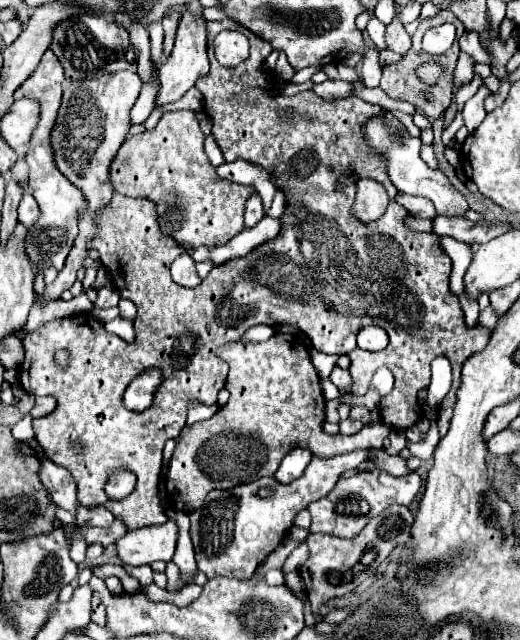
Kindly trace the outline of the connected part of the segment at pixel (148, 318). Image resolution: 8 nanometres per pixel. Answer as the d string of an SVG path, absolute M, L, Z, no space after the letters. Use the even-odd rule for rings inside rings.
M226 18L226 20L222 20L222 22L208 22L208 58L210 58L210 72L196 82L196 88L198 88L198 90L202 92L202 96L204 96L204 110L206 110L206 114L208 114L208 116L212 118L212 122L214 122L212 136L214 136L216 144L220 146L220 150L222 150L222 154L224 154L224 160L226 160L226 162L248 160L250 164L262 166L266 172L270 172L270 174L276 178L276 186L286 194L286 210L284 210L284 214L282 214L282 218L280 218L280 220L282 220L282 228L280 228L278 236L272 238L272 240L268 240L268 242L264 242L264 244L260 244L260 246L254 248L250 254L246 254L246 256L242 256L242 258L228 260L228 262L224 262L222 266L214 268L214 270L208 274L208 278L204 278L194 290L192 290L192 288L182 288L182 286L178 286L178 284L170 278L170 264L185 250L173 238L168 238L168 236L160 230L156 205L147 199L128 198L128 196L124 196L124 194L114 194L112 200L110 200L110 204L104 206L104 210L100 212L100 228L96 230L96 238L90 238L90 240L88 240L88 246L90 246L90 248L96 248L96 250L100 252L100 260L102 260L102 262L106 264L106 268L110 270L110 276L112 276L116 288L122 286L120 289L121 298L129 299L138 306L138 316L134 319L136 342L134 342L134 344L128 344L128 342L124 342L122 338L118 338L118 336L114 336L114 334L108 334L108 332L104 330L102 322L100 322L98 318L92 318L92 314L76 314L76 316L68 316L68 318L54 320L54 322L46 324L44 328L40 328L38 332L28 334L28 336L22 340L22 342L24 342L24 350L26 350L26 358L24 358L22 372L20 372L20 384L22 384L22 388L24 388L28 394L32 394L32 396L52 394L52 396L58 398L58 406L56 406L56 410L54 410L52 414L34 420L34 432L36 432L38 444L42 446L42 450L48 454L48 458L50 458L54 464L64 466L64 468L72 474L72 478L74 478L76 484L78 484L78 500L80 500L82 506L104 506L104 508L108 508L116 518L120 518L120 520L124 522L124 526L126 526L128 530L142 528L142 526L150 526L150 524L162 524L162 522L168 520L166 510L164 510L164 504L162 504L162 500L160 500L160 496L158 496L164 442L170 440L170 438L176 438L176 436L180 434L180 430L186 426L188 406L190 406L192 402L200 402L200 404L206 404L206 406L212 406L212 404L218 402L218 392L220 392L220 390L224 388L224 384L226 384L226 374L228 374L228 370L220 370L220 358L216 356L216 350L218 350L220 346L228 344L228 342L240 340L242 334L244 334L250 326L256 326L256 324L276 326L276 324L282 324L282 322L284 322L284 324L290 324L290 326L300 328L300 330L312 340L312 346L314 346L316 350L320 350L320 352L324 352L324 354L338 354L338 356L348 354L350 360L352 360L352 364L350 364L348 370L350 370L350 374L352 374L352 382L354 382L352 392L354 392L354 394L366 394L366 392L370 390L370 382L372 382L374 372L376 372L380 366L386 366L386 368L394 374L394 380L396 380L396 382L394 382L392 392L382 398L378 410L380 410L380 418L384 420L384 424L390 426L390 428L396 428L396 430L406 430L406 428L414 426L421 418L421 406L418 398L416 398L416 394L418 394L418 390L422 390L422 388L426 388L426 386L430 384L430 362L432 362L434 358L438 358L438 356L446 356L446 358L450 360L450 364L452 364L454 380L452 380L450 392L444 396L444 399L437 408L437 424L441 438L446 436L448 424L450 424L450 418L452 418L452 408L454 408L454 402L456 402L456 390L458 390L458 384L460 384L460 368L462 368L462 364L464 364L464 360L466 360L468 356L472 356L474 352L480 352L480 350L484 348L484 344L488 342L490 332L492 332L490 328L484 328L484 326L480 326L480 324L476 324L476 326L468 326L468 324L466 324L464 314L460 312L458 296L454 296L454 294L450 292L450 286L448 286L450 268L452 268L452 262L450 262L448 254L440 248L438 238L436 238L434 234L414 232L412 228L408 228L408 226L404 224L404 212L408 212L408 210L404 210L400 204L394 201L396 194L398 194L396 186L390 181L384 164L378 162L378 160L370 154L370 148L364 144L364 136L362 136L360 126L362 126L364 120L368 120L370 116L382 114L382 108L380 108L380 106L374 106L374 104L366 104L366 102L362 102L362 100L356 98L356 96L336 98L336 100L324 100L324 98L316 96L314 92L300 92L300 94L296 94L296 96L270 98L270 96L268 96L270 92L268 91L277 92L277 88L274 84L274 78L270 79L269 75L264 74L264 70L262 70L262 60L264 60L266 56L268 56L268 42L264 42L258 34L252 34L252 32L250 32L246 26L242 26L240 22L236 22L236 20L232 20L232 18ZM222 30L238 30L238 32L242 32L244 36L248 36L248 40L250 40L250 56L248 56L248 60L244 60L244 62L240 62L238 66L232 66L232 68L226 68L226 66L222 66L222 64L216 60L216 56L214 56L214 38L216 38ZM278 108L292 108L292 110L294 110L294 118L288 120L288 122L280 122L280 118L278 118ZM342 176L350 176L350 178L354 176L354 180L368 177L380 182L386 188L388 196L392 201L388 206L388 212L386 212L380 220L376 220L376 222L358 222L356 216L352 214L352 202L354 202L354 198L356 198L356 182L352 182L352 184L346 186L346 188L340 188L340 186L338 186L338 180L340 180ZM370 324L382 326L382 328L388 332L390 344L388 344L386 350L382 350L382 352L354 350L354 348L356 348L356 334L358 334L358 330L364 328L364 326L370 326ZM188 334L196 334L196 340L188 340ZM58 348L68 348L70 354L72 354L72 356L70 356L70 364L68 364L66 370L60 370L60 368L54 364L54 352L56 352ZM146 368L162 368L162 372L164 372L164 384L156 390L154 404L152 404L148 410L144 410L144 412L130 412L130 410L126 410L124 404L122 404L122 394L124 394L124 390L128 388L128 384L130 384L140 372L144 372ZM72 442L80 442L80 444L84 446L84 452L82 452L82 454L74 454L72 448L68 448L68 444L72 444ZM114 470L130 470L130 472L134 472L136 478L138 478L136 490L134 490L126 500L120 500L120 502L110 500L110 498L106 496L106 492L104 492L104 486L106 486L110 474L114 474Z

